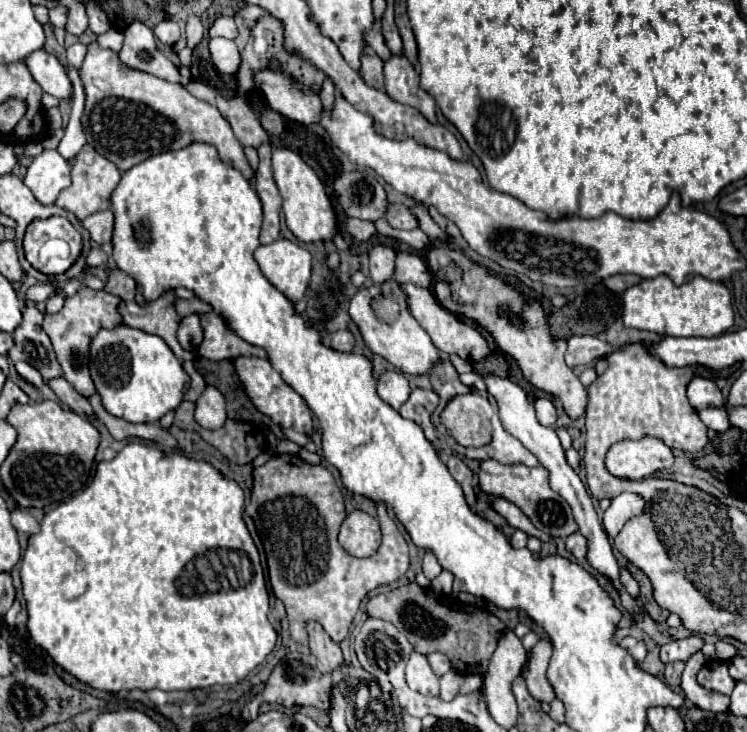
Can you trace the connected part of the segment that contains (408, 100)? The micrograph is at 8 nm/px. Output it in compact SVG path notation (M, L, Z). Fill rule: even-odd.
M392 56L384 64L386 92L392 100L416 108L428 122L436 122L436 104L430 94L426 94L418 84L418 74L404 56Z

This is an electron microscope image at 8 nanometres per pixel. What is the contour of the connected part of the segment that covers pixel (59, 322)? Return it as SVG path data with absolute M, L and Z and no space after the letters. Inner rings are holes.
M82 288L74 296L68 296L64 300L64 306L56 314L46 314L44 316L44 332L50 336L56 358L64 370L64 378L86 398L90 398L96 388L90 378L90 368L88 368L88 344L92 342L92 336L100 332L100 328L116 328L122 324L118 304L122 302L120 296L106 294L104 290L90 290ZM108 318L108 322L106 322Z

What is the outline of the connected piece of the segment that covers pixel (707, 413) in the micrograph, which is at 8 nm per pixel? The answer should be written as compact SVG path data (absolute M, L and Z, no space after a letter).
M706 408L706 410L701 410L698 412L700 414L700 420L712 430L716 432L724 432L730 428L730 422L728 422L728 416L726 412L716 412L714 408Z

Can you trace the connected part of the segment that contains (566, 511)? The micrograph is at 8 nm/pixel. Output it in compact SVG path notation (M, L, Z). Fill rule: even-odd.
M482 460L480 472L478 472L478 486L486 496L506 498L508 502L516 504L538 530L542 530L550 536L566 538L578 530L578 526L572 518L570 506L566 504L566 500L560 494L556 494L550 488L548 472L542 466L528 468L524 464L500 464L496 460Z

